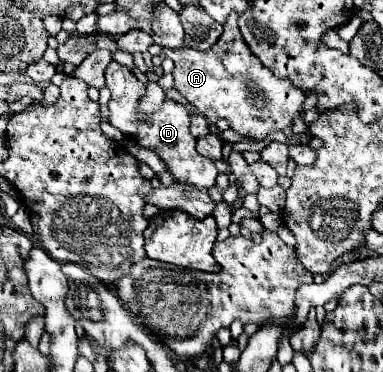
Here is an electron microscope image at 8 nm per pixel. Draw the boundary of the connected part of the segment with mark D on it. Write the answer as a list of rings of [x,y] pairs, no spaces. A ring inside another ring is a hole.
[[[111,61],[107,71],[105,71],[105,79],[107,79],[107,87],[111,89],[111,101],[109,101],[109,123],[119,129],[123,135],[133,137],[141,147],[155,151],[167,165],[167,171],[175,177],[177,183],[185,183],[197,189],[211,189],[215,185],[215,179],[219,175],[217,167],[213,161],[203,159],[195,145],[197,145],[197,137],[191,135],[189,131],[189,123],[191,123],[191,113],[179,105],[177,101],[165,99],[160,111],[155,111],[147,117],[139,115],[139,101],[145,95],[145,85],[123,65]]]

